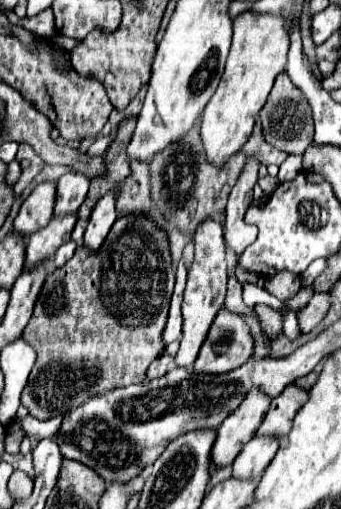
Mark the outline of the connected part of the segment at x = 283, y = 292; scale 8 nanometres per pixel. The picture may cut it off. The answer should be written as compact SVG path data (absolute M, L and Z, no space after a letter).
M278 272L278 274L274 274L272 278L264 280L264 288L266 288L272 296L276 296L276 298L280 298L280 300L288 300L288 298L296 296L296 292L300 290L300 286L298 286L298 276L296 276L296 274L290 274L290 272Z

